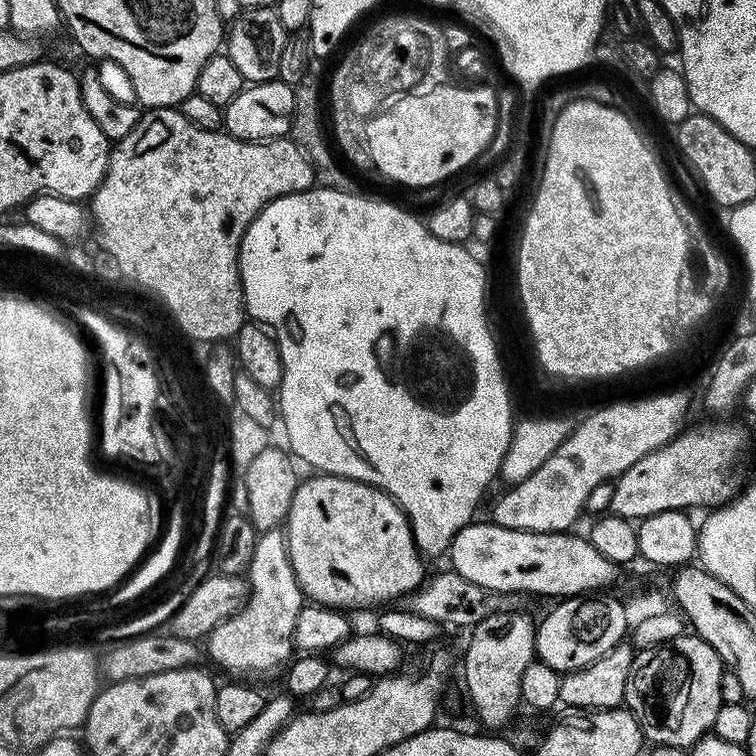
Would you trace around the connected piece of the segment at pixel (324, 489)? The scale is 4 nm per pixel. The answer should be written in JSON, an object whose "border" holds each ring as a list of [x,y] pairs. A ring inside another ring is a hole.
{"border":[[[312,474],[297,486],[286,519],[288,550],[300,590],[309,601],[329,608],[368,608],[383,600],[407,597],[426,580],[425,557],[412,537],[412,523],[392,497],[380,488],[352,480],[349,476]]]}

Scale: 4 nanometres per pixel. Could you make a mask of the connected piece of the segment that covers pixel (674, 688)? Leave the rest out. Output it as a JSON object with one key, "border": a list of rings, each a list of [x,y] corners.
{"border":[[[681,634],[654,648],[637,651],[632,662],[630,688],[640,695],[640,700],[629,699],[626,707],[635,714],[645,741],[652,746],[691,750],[700,739],[709,735],[721,706],[720,683],[725,670],[725,664],[715,650],[695,634]]]}

